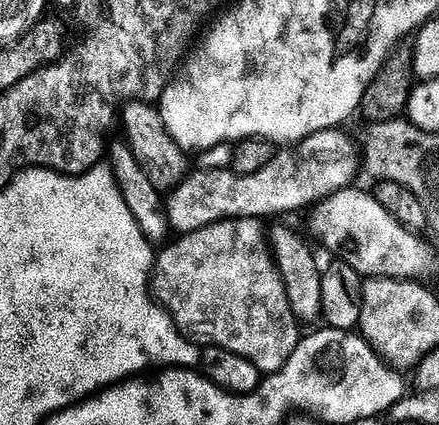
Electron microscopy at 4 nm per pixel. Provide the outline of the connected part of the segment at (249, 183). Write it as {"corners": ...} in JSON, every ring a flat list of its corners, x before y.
{"corners":[[341,129,322,131,305,137,300,143,284,146,251,175,238,175,232,169,192,170,166,196,165,212,170,230,179,235,188,235,222,219,262,220,263,215,287,217,283,215,299,211,302,207,310,209,333,193,344,191,356,182,354,179,359,174,359,156,344,133]]}

